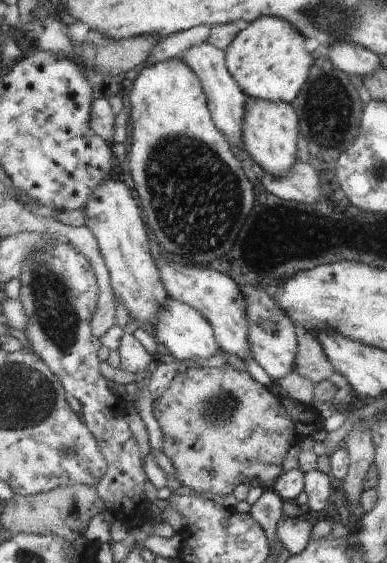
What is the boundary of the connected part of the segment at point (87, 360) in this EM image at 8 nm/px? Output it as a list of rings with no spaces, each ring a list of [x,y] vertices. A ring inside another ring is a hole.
[[[70,241],[59,242],[49,250],[41,250],[29,256],[20,271],[20,301],[29,316],[29,328],[24,333],[27,342],[59,377],[68,396],[72,395],[80,401],[87,426],[98,440],[99,448],[109,464],[107,474],[96,485],[98,494],[106,508],[111,508],[116,520],[126,526],[128,522],[133,526],[139,525],[146,521],[152,504],[145,494],[145,484],[149,477],[145,472],[141,448],[127,420],[129,402],[109,390],[109,381],[99,370],[97,352],[102,340],[92,331],[101,296],[97,274],[91,262]]]

